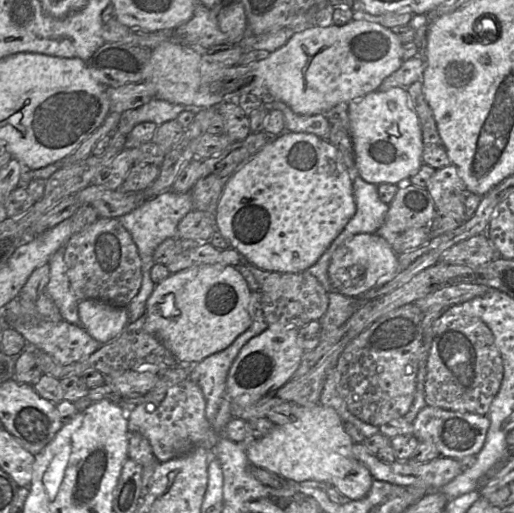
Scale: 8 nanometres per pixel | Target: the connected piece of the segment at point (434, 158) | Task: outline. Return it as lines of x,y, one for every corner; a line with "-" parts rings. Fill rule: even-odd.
416,81
407,88
410,102
416,112
423,139
423,164
436,170
451,165
445,145
439,135
433,111
426,100
422,81

